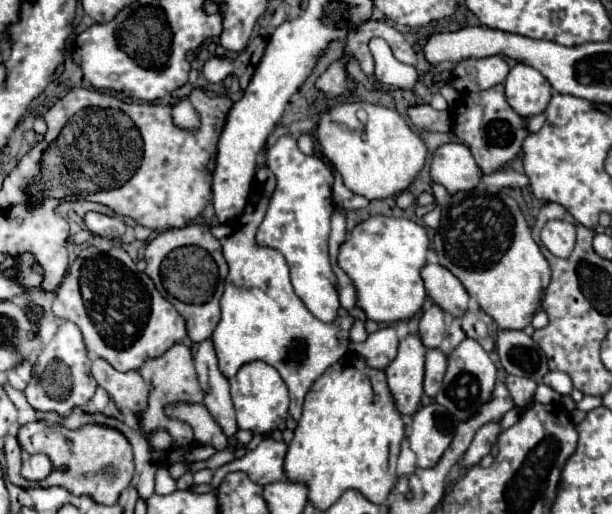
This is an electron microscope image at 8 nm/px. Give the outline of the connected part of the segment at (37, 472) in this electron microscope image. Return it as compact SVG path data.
M23 453L21 475L27 481L41 481L41 479L45 479L49 475L49 471L51 471L51 463L49 463L49 459L45 459L45 455Z

